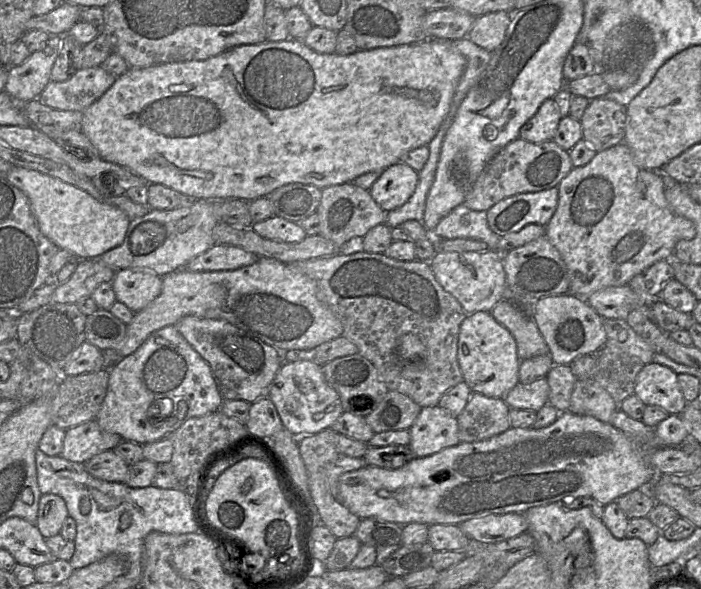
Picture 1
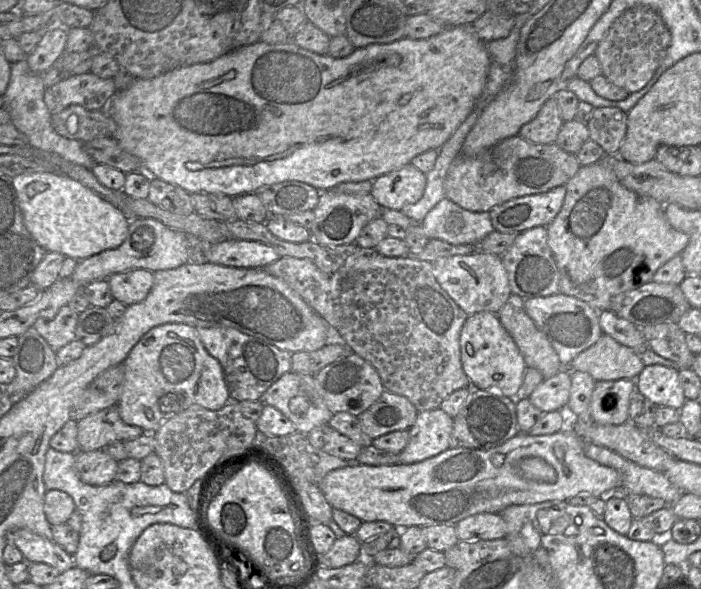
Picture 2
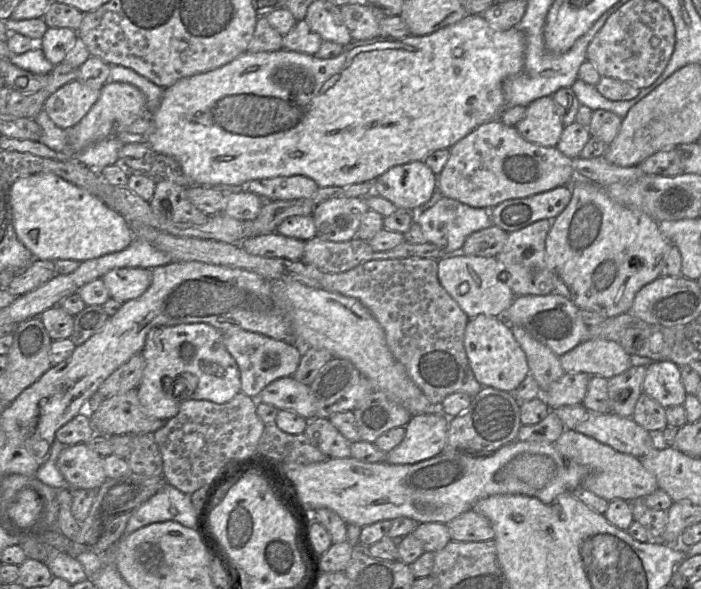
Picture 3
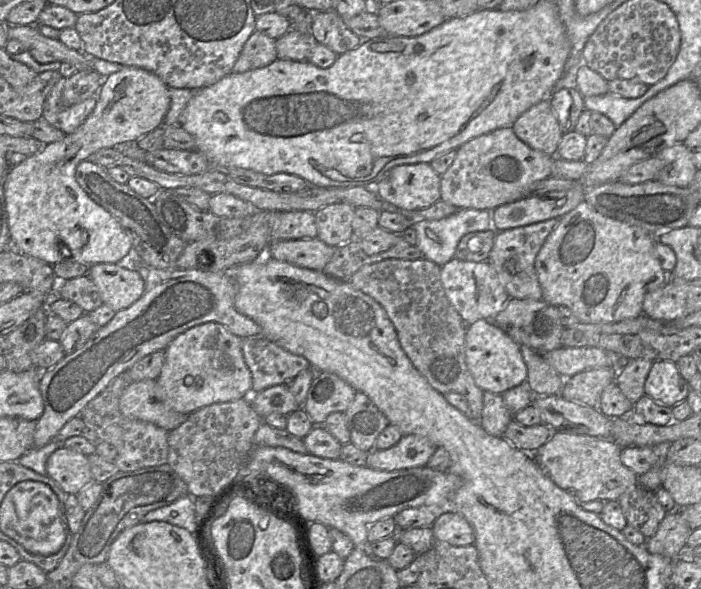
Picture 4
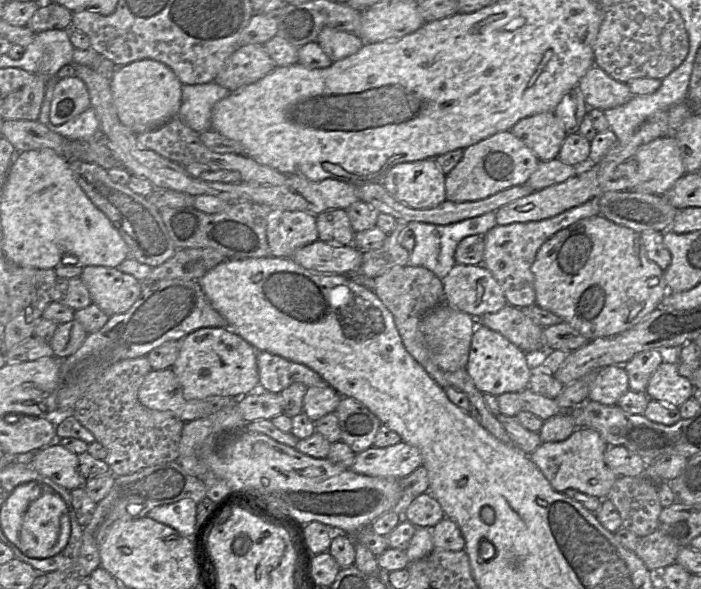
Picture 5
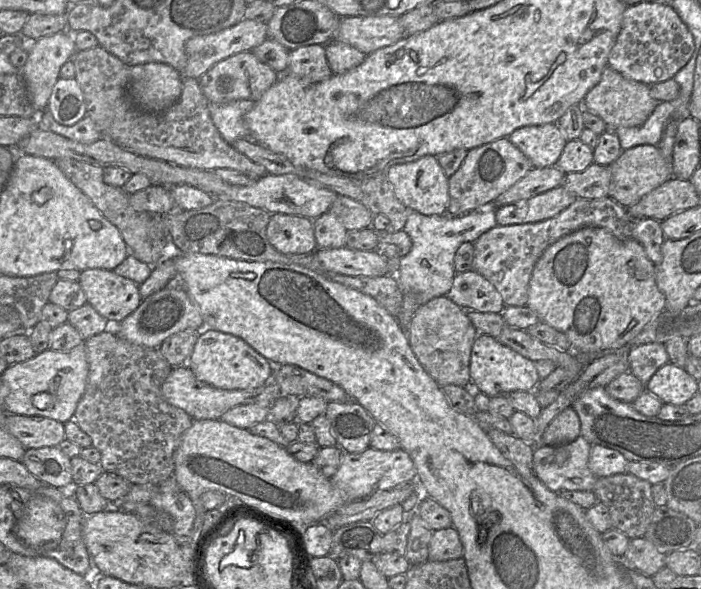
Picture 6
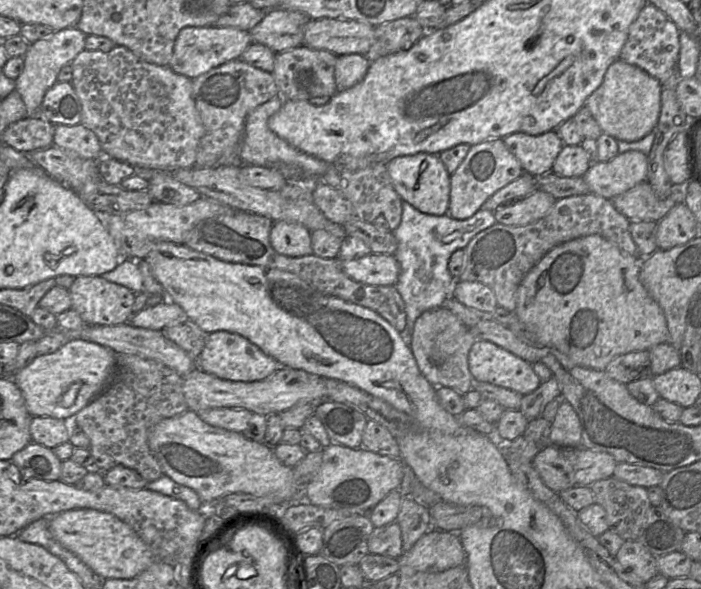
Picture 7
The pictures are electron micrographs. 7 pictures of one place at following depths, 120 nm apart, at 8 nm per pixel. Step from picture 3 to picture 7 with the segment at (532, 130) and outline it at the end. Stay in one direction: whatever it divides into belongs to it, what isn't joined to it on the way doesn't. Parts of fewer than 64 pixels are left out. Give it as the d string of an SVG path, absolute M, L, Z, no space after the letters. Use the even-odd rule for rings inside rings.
M556 130L539 135L516 132L503 138L525 173L540 177L552 171L564 143Z

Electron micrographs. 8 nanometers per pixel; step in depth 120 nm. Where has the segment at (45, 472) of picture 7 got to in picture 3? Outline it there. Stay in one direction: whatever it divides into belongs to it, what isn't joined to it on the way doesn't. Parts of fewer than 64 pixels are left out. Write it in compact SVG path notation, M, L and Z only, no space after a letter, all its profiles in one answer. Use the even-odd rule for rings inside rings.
M85 443L65 446L56 467L72 490L97 490L107 479L103 458Z

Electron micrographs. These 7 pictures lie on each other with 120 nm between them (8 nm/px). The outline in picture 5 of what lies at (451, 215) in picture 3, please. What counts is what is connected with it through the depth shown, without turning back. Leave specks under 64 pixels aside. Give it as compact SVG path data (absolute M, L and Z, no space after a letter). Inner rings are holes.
M487 212L480 216L467 218L465 220L447 224L437 225L423 222L409 222L407 227L414 233L415 246L410 253L409 266L421 266L432 271L437 277L443 279L456 264L455 251L458 243L465 237L471 235L485 235L497 225L495 212Z

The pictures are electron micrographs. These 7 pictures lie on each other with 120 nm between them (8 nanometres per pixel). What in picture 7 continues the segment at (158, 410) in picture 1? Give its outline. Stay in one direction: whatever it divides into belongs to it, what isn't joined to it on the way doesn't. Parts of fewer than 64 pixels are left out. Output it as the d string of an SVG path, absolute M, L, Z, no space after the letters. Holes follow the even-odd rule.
M227 331L209 334L206 344L197 358L197 365L202 371L215 375L218 378L242 382L264 380L281 367L274 358L266 355L247 338Z

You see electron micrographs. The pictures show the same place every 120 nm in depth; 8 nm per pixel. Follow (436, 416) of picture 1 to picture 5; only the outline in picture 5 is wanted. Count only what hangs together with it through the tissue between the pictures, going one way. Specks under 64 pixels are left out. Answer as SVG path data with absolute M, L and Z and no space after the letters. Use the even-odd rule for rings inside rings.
M400 441L388 447L372 446L357 453L350 469L368 476L403 478L421 465L420 450Z

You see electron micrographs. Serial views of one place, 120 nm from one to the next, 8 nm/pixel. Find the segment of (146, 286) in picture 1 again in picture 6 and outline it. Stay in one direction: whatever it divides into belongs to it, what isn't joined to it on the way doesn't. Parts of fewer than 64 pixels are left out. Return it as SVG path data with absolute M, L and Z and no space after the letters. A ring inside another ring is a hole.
M84 270L78 282L87 303L111 325L121 322L133 313L142 301L139 285L113 270Z

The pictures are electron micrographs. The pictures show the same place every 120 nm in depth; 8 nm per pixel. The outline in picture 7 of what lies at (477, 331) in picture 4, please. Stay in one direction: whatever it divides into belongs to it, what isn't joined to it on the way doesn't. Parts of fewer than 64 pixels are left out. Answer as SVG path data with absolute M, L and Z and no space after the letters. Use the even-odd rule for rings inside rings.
M476 340L468 356L474 380L504 387L522 395L536 390L542 380L532 364L487 340Z

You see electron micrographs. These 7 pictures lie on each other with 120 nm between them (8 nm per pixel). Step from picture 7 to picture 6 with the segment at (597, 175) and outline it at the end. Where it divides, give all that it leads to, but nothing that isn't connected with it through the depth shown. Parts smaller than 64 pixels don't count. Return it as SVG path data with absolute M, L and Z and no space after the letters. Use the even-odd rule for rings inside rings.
M641 144L625 149L610 165L609 197L623 207L636 204L644 195L662 185L672 176L672 163L667 161L655 145Z

